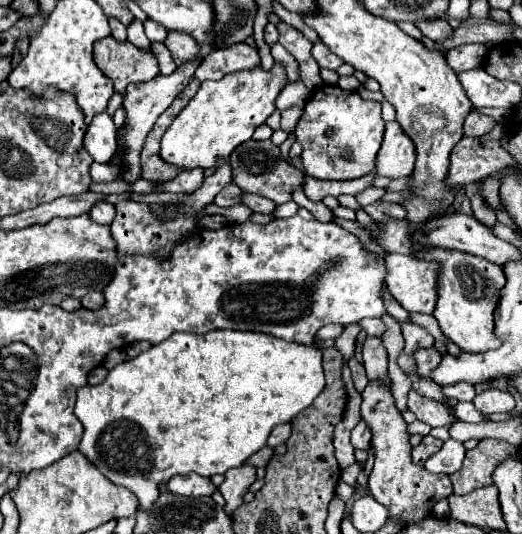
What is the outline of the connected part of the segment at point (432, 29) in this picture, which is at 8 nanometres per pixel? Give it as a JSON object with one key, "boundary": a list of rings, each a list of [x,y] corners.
{"boundary":[[[421,19],[421,21],[417,21],[415,23],[415,27],[425,35],[425,37],[429,37],[429,39],[433,39],[433,41],[437,41],[437,39],[447,39],[451,33],[453,33],[453,29],[451,29],[451,25],[447,23],[447,19]]]}

